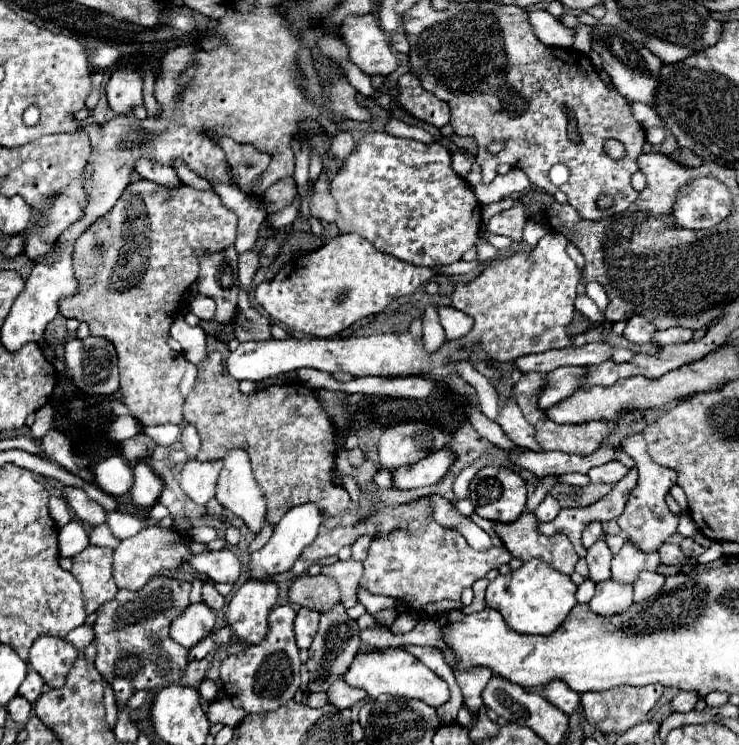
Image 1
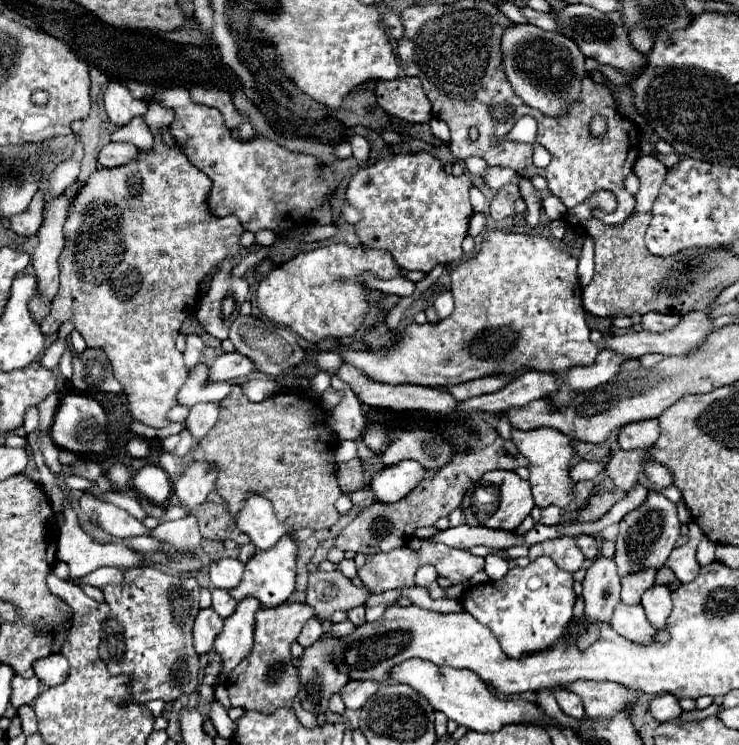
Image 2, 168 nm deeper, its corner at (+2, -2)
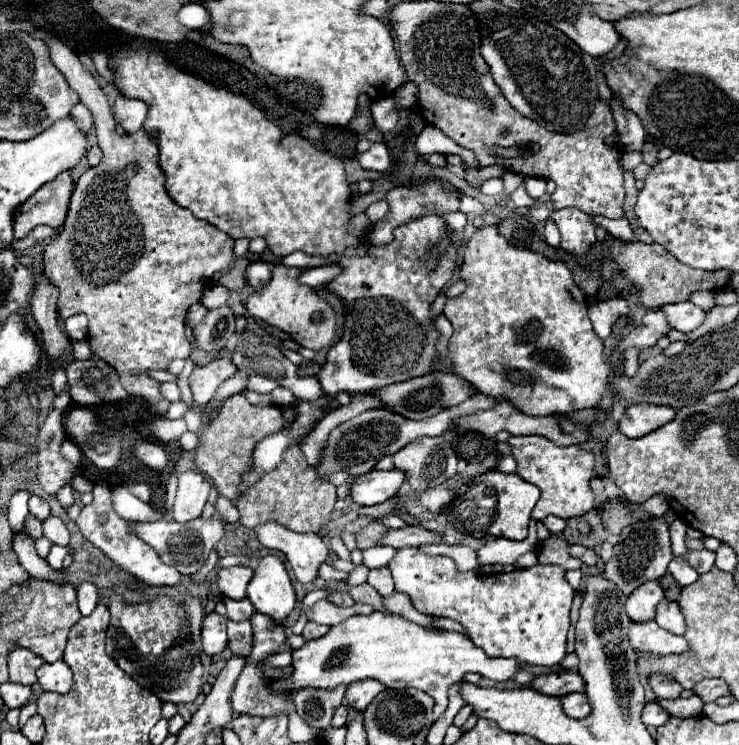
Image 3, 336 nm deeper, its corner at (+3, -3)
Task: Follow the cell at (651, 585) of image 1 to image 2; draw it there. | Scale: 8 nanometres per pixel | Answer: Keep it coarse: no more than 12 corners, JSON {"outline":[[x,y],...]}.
{"outline":[[665,585],[643,593],[641,605],[655,629],[667,625],[673,603]]}

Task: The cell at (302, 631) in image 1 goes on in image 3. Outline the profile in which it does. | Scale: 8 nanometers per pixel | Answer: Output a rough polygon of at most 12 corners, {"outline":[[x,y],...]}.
{"outline":[[308,622],[302,636],[304,640],[322,638],[328,626]]}

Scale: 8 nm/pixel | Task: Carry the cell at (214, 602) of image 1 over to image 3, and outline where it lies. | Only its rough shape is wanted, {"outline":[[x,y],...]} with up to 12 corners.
{"outline":[[222,598],[228,620],[240,622],[254,614],[248,598]]}

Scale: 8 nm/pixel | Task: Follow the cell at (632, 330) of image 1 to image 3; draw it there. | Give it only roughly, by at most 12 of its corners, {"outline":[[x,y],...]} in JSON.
{"outline":[[692,302],[660,310],[678,332],[698,328],[706,312]]}

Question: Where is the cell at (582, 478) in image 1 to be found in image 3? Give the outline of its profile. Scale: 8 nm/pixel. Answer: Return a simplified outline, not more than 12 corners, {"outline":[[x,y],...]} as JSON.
{"outline":[[512,455],[500,456],[494,468],[515,473],[517,463]]}

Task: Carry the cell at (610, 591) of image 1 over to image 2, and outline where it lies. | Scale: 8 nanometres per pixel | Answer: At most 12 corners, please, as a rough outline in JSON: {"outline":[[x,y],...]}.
{"outline":[[619,603],[611,627],[639,645],[655,641],[641,605]]}

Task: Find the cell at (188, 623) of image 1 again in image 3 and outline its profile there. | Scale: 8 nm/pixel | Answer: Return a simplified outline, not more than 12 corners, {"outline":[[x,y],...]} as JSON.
{"outline":[[210,612],[202,622],[202,648],[220,654],[228,646],[226,618]]}

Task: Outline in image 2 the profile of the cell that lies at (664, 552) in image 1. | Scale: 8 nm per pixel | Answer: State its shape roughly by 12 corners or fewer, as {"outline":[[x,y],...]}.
{"outline":[[697,523],[689,525],[689,541],[675,547],[667,567],[681,583],[699,573],[695,551],[703,539]]}

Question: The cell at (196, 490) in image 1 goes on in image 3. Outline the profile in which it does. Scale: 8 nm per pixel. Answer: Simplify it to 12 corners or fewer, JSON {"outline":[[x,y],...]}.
{"outline":[[200,472],[178,478],[174,520],[200,518],[212,484]]}

